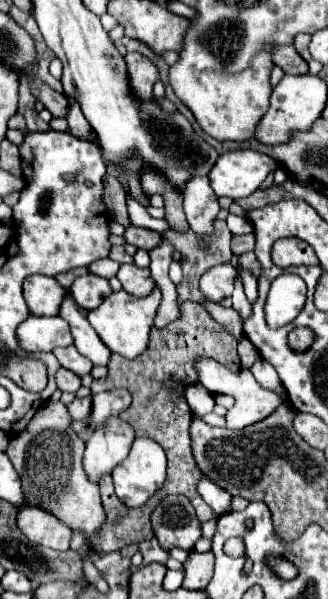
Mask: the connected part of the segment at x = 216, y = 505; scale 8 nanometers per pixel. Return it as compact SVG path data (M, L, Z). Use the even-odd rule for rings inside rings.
M205 475L199 479L197 483L197 491L199 495L203 497L203 501L217 513L217 515L223 515L229 511L231 507L231 495L225 493L225 489L221 489L219 485L213 485L213 481L209 481Z

